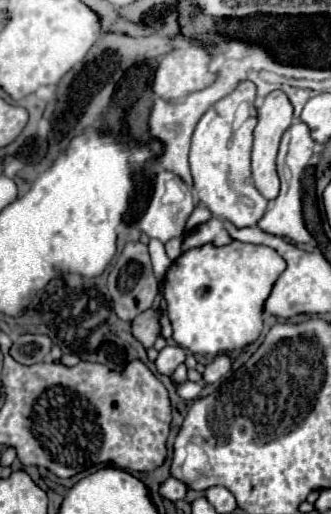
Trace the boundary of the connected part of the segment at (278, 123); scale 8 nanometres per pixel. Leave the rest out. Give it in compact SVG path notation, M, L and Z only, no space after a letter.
M280 89L268 93L258 107L258 125L254 129L254 145L252 145L252 179L256 189L266 197L274 199L278 195L278 175L276 175L276 153L280 145L282 133L292 125L292 103L288 95Z

